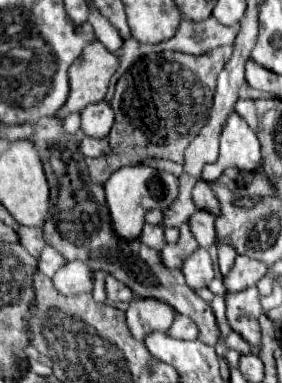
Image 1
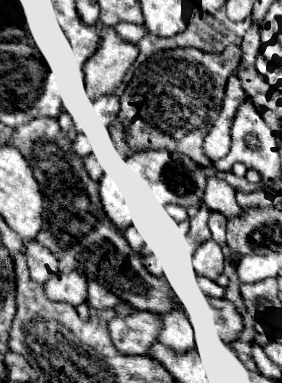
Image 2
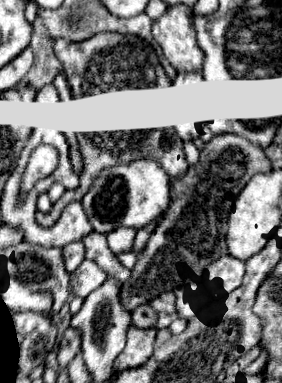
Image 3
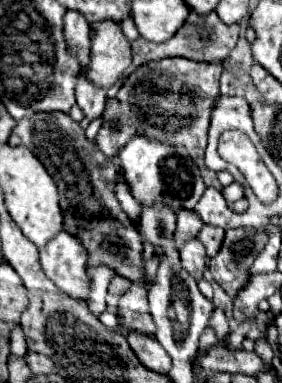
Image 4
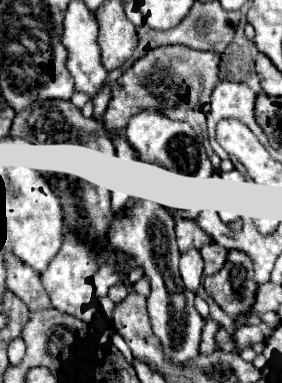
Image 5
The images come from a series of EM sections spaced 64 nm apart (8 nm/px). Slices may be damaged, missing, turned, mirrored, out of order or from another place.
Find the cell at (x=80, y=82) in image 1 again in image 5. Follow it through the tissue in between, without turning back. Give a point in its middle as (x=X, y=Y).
(x=117, y=36)

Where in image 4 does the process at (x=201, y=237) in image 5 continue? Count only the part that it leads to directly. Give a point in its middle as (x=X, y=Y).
(x=189, y=225)

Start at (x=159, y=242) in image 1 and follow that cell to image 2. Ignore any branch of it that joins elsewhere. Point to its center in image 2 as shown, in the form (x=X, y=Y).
(x=135, y=239)

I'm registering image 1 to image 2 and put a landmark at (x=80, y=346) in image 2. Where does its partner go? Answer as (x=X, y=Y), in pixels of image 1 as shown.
(x=99, y=337)

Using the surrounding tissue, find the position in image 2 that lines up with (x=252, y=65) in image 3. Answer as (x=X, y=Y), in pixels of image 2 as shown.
(x=18, y=82)

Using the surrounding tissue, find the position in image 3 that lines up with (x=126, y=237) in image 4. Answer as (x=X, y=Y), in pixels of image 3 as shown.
(x=155, y=253)

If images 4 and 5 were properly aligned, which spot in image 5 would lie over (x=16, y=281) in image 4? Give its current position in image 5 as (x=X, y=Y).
(x=13, y=298)

